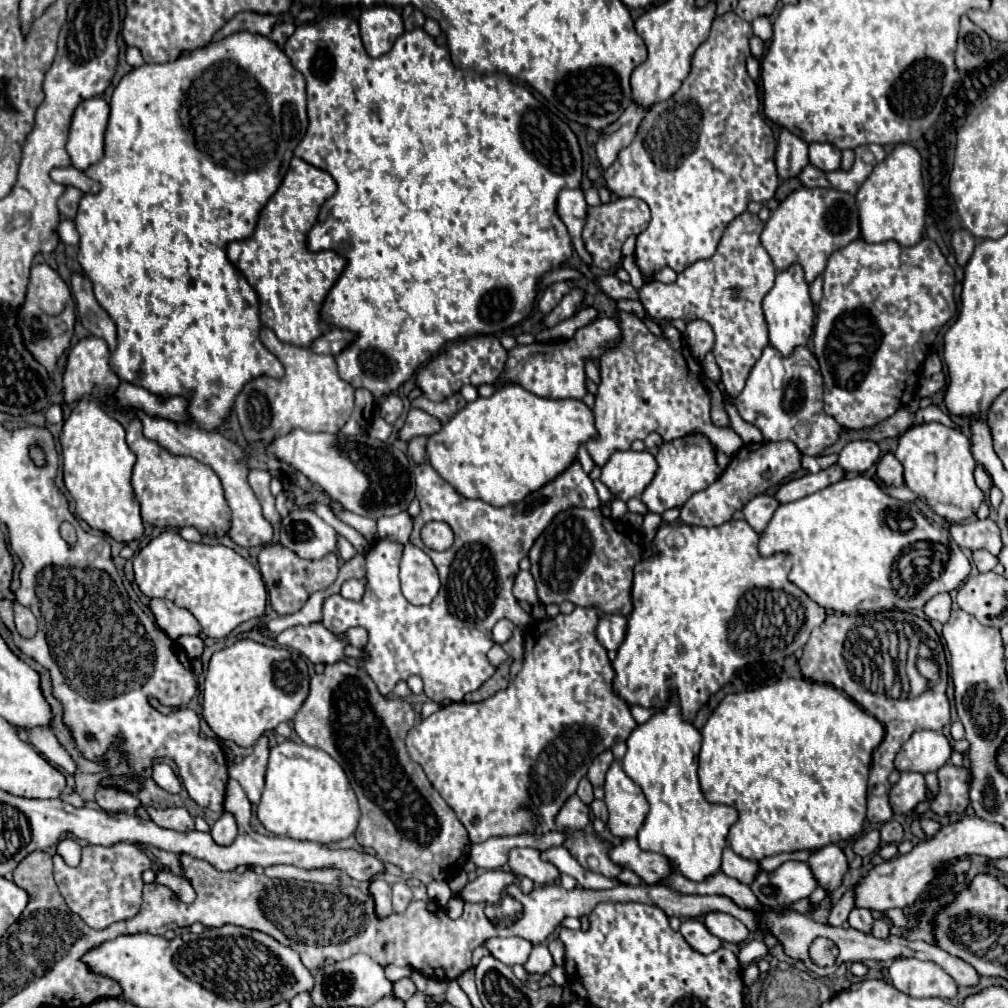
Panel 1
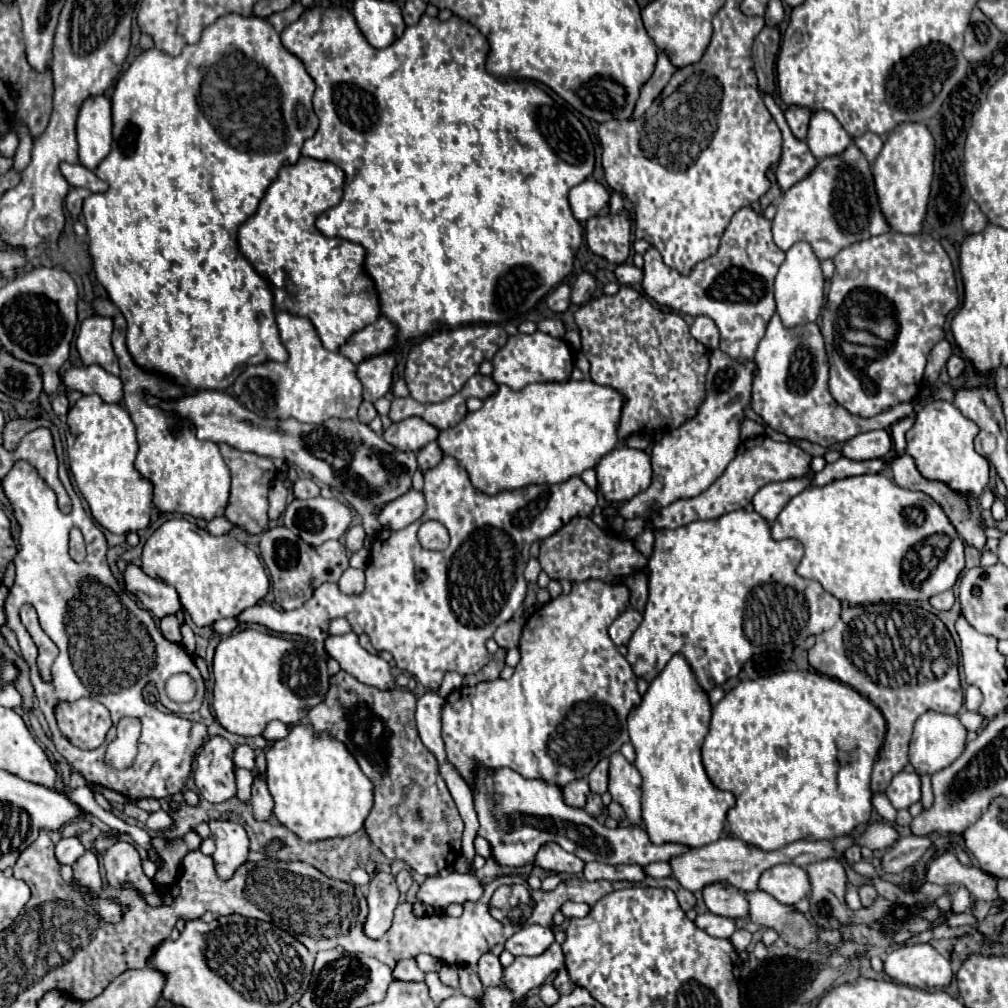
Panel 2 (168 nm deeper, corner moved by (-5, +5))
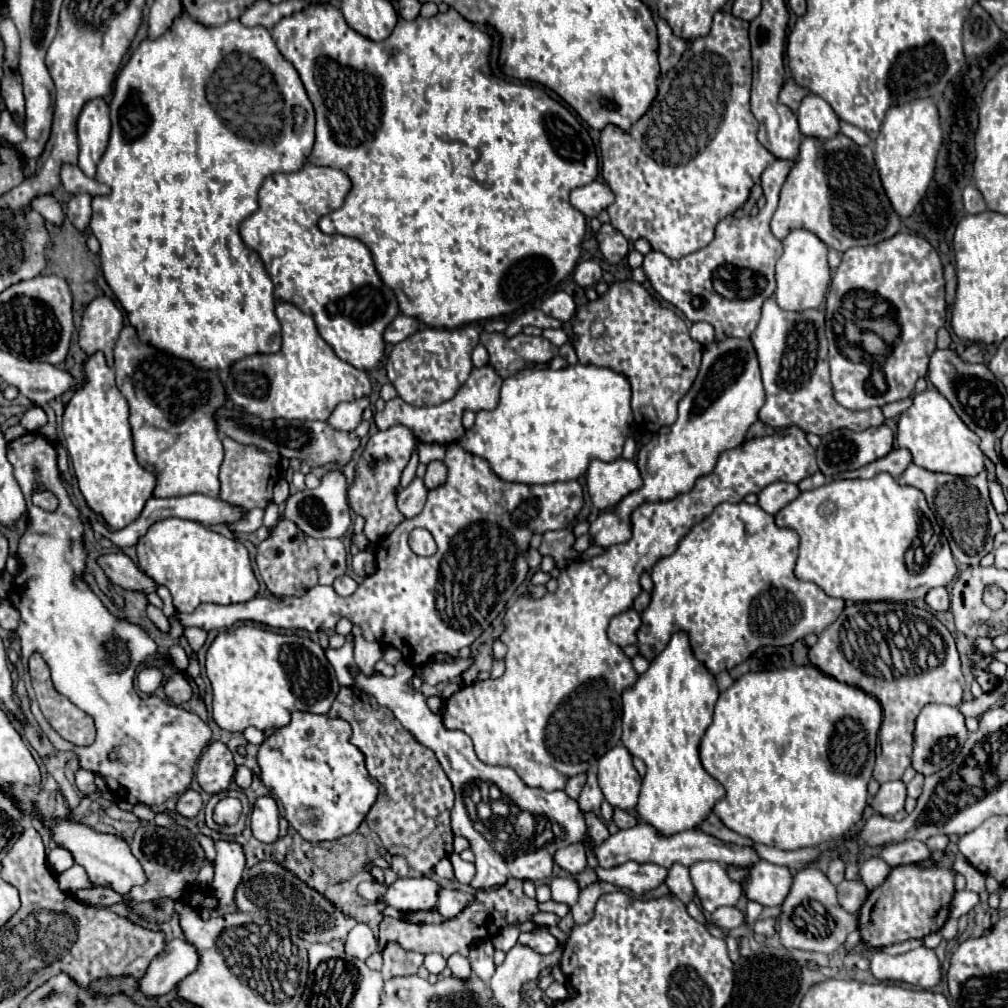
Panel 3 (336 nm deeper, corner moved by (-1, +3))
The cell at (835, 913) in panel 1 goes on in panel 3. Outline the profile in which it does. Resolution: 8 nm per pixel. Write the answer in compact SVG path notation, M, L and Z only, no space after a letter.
M934 835L934 837L930 837L928 841L926 841L926 845L928 845L928 849L930 851L944 851L946 849L946 845L950 843L950 837L948 835Z

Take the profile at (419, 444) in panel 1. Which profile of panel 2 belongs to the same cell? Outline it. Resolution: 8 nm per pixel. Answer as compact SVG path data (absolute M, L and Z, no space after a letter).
M432 441L432 443L428 443L428 445L424 445L418 453L416 453L416 457L418 457L418 465L420 465L420 469L424 471L424 469L430 469L430 467L434 467L434 465L438 465L440 461L442 461L442 451L440 451L440 447L438 447L438 443L436 441Z

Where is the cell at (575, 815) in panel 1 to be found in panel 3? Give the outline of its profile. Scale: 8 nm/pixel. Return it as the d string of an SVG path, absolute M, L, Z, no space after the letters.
M580 773L580 775L572 777L572 779L568 779L564 791L566 791L572 799L578 799L578 795L580 795L580 791L582 791L582 787L584 787L584 781L586 781L586 773Z

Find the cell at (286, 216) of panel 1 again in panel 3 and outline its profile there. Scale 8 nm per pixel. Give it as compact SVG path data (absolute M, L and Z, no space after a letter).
M306 163L298 173L276 173L268 177L260 189L258 211L240 223L240 235L244 243L254 249L274 283L274 297L296 305L300 311L314 317L318 333L334 349L334 353L362 371L378 371L382 367L386 343L384 331L398 317L398 301L394 291L380 279L370 249L354 237L324 235L318 229L318 219L332 207L342 207L352 183L350 177L336 167L318 167Z

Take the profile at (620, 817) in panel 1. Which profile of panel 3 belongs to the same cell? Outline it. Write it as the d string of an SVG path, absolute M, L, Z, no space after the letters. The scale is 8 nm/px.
M624 745L612 747L598 761L598 785L612 807L624 811L632 811L636 807L640 777L632 765L632 755Z

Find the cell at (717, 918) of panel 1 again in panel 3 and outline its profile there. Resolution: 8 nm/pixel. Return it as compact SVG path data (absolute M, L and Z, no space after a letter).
M698 861L690 867L692 885L700 897L702 909L714 913L718 907L732 907L742 895L738 881L728 877L728 871L718 861Z

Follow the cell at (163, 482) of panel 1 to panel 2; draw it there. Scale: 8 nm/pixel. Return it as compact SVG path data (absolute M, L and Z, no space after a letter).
M94 299L92 311L94 315L110 317L114 321L112 347L120 361L124 403L136 425L138 445L140 445L136 457L136 469L144 479L148 479L154 485L154 507L162 513L182 513L204 521L222 517L230 495L230 471L218 451L218 445L212 441L200 441L190 421L180 419L176 413L166 413L158 407L150 407L144 401L144 389L164 399L178 399L186 391L180 389L176 383L164 379L162 375L142 373L142 369L132 361L126 349L126 319L116 305L112 305L108 299Z

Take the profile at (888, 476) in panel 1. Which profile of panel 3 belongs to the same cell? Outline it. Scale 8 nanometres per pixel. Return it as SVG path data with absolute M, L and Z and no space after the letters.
M908 465L908 469L898 479L902 485L918 487L936 513L936 521L942 527L944 537L950 543L952 555L962 565L978 565L982 557L994 551L994 537L1002 531L1002 523L992 507L988 495L988 471L980 471L976 477L956 477L946 473L932 473L928 469L920 469L918 465Z

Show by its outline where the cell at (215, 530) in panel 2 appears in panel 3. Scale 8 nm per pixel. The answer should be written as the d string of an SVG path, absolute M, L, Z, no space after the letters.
M252 509L244 521L238 521L234 525L230 525L232 531L242 531L242 533L252 533L258 527L262 527L262 517L264 517L264 509Z

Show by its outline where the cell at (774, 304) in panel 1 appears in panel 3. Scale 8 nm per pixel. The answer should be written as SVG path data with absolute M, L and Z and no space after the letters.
M792 229L784 239L784 253L776 265L776 299L786 311L804 311L810 307L820 307L826 289L830 285L828 267L828 247L812 231Z

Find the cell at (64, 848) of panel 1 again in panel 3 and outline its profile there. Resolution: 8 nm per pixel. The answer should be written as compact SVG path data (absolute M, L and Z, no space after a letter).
M62 847L50 849L48 857L46 857L46 863L48 863L52 873L62 873L62 871L66 871L66 869L70 869L74 865L72 855L66 849L62 849Z

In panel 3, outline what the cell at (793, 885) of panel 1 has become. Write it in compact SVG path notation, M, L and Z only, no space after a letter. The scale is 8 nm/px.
M758 861L750 867L744 883L744 895L764 907L778 907L786 899L792 885L792 875L786 867Z

